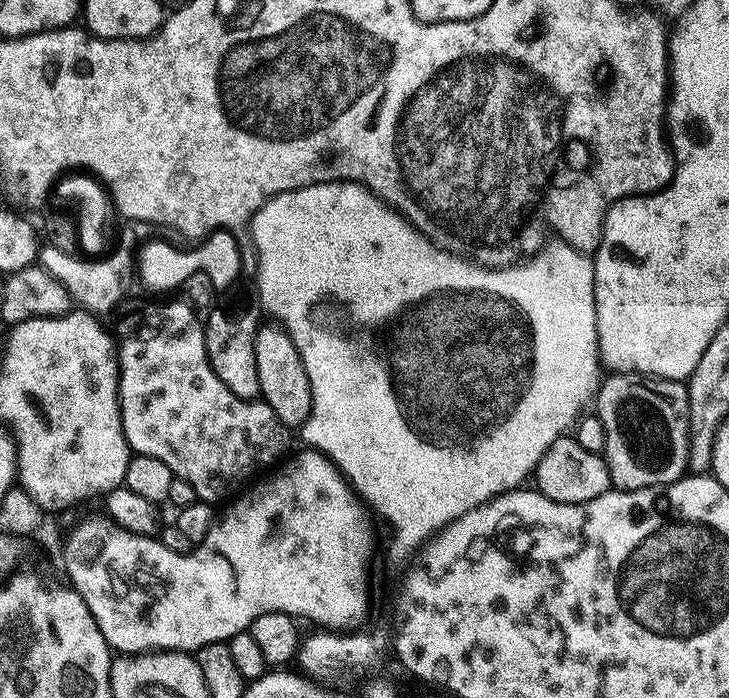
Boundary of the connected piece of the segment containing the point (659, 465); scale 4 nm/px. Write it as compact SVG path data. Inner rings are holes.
M612 374L596 396L599 427L606 430L602 455L608 461L612 488L629 492L672 484L688 472L688 386L679 380L661 380L639 374Z

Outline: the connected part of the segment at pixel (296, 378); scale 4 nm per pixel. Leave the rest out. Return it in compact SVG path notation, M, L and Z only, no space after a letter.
M261 327L256 334L256 361L258 362L258 386L264 403L278 414L289 430L303 429L312 413L312 387L306 374L306 366L283 329Z

